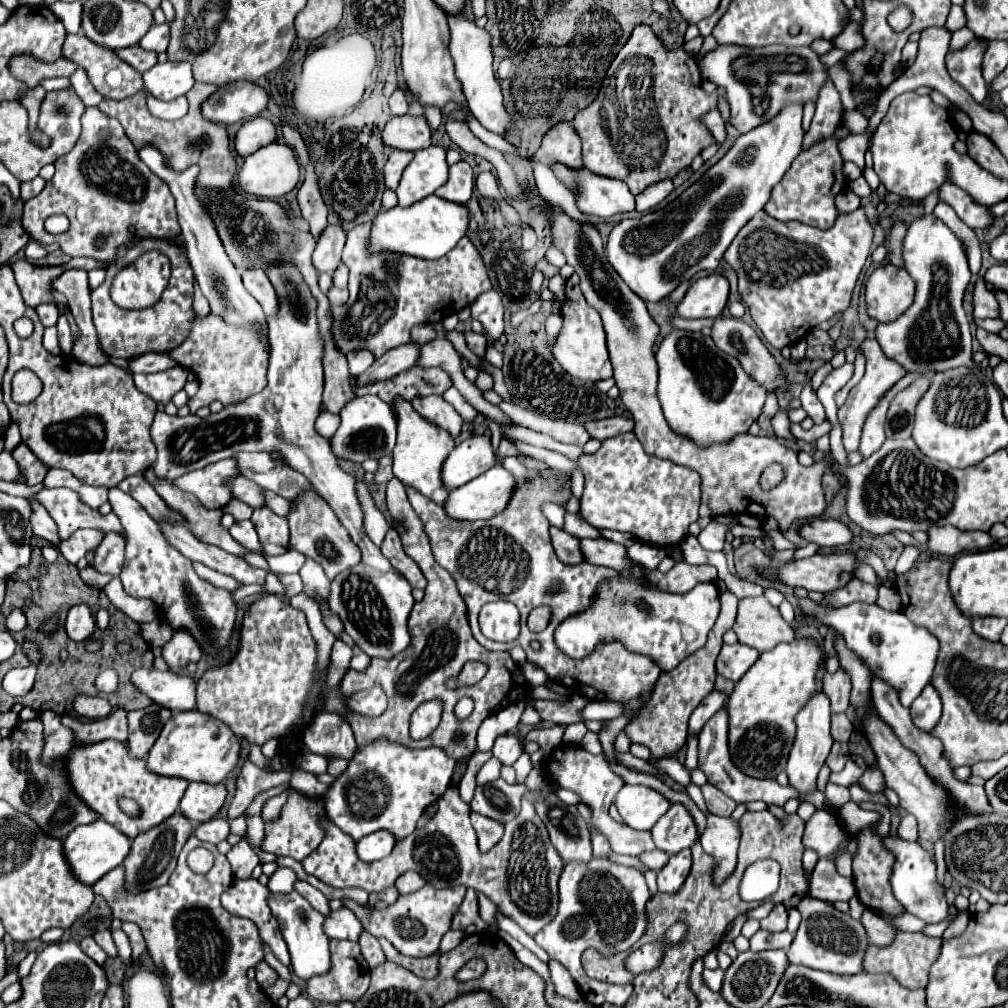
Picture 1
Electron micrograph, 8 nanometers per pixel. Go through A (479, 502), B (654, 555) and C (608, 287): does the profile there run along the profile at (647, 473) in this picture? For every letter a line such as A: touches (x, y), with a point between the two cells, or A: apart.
A: apart
B: touches (653, 543)
C: touches (675, 463)

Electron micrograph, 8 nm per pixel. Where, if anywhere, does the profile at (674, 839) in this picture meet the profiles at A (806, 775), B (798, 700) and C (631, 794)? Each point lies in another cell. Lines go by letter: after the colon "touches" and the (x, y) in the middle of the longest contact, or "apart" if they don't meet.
A: apart
B: apart
C: touches (661, 816)

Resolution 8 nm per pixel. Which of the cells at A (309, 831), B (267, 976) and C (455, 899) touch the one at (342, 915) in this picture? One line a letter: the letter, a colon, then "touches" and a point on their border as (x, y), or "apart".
A: apart
B: apart
C: touches (356, 916)

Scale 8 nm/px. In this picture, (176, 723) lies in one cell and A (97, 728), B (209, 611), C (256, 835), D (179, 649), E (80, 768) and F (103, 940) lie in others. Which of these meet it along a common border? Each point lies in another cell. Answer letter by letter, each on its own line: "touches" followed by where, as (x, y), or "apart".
A: apart
B: apart
C: apart
D: apart
E: touches (162, 775)
F: apart

